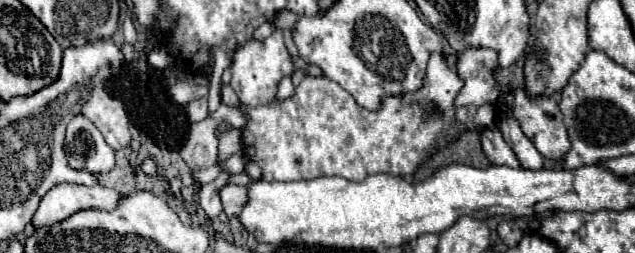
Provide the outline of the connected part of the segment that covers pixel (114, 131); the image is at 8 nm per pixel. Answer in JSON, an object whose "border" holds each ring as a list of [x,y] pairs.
{"border":[[[103,87],[93,89],[81,113],[101,131],[105,141],[115,151],[129,145],[131,135],[129,135],[129,117],[125,113],[125,107],[119,99],[113,99],[109,93],[105,93]]]}

